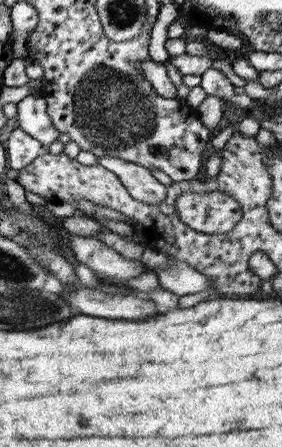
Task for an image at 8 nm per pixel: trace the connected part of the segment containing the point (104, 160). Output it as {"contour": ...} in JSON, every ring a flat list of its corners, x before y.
{"contour":[[116,156,96,157,96,163,113,172,125,187,127,194,139,202,154,205,161,202,166,195,166,186,155,180,150,170,141,168,138,164,121,160]]}

